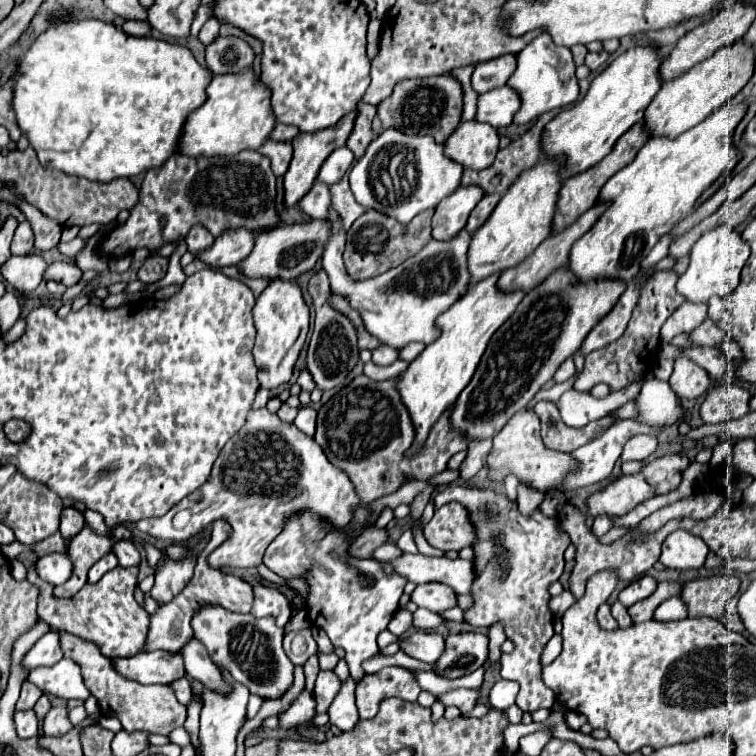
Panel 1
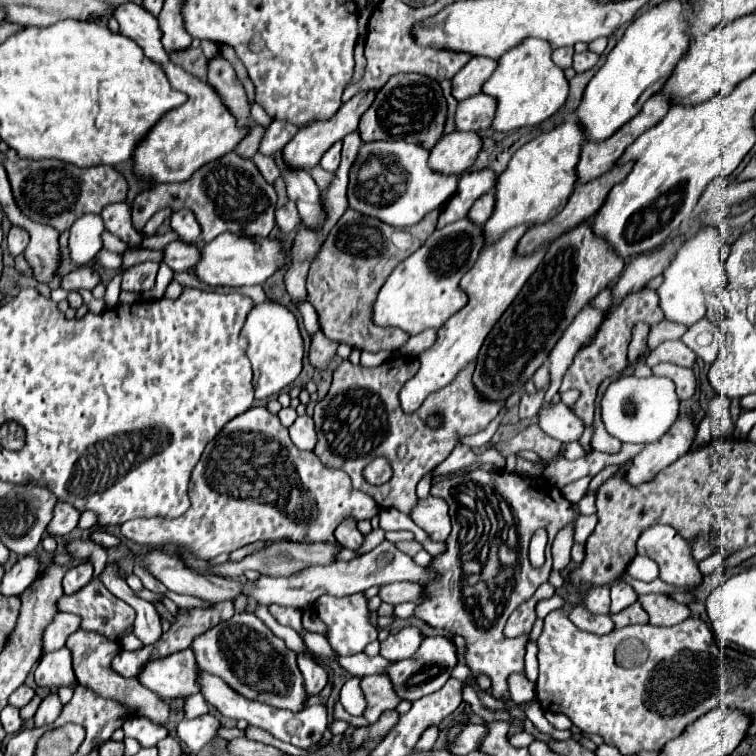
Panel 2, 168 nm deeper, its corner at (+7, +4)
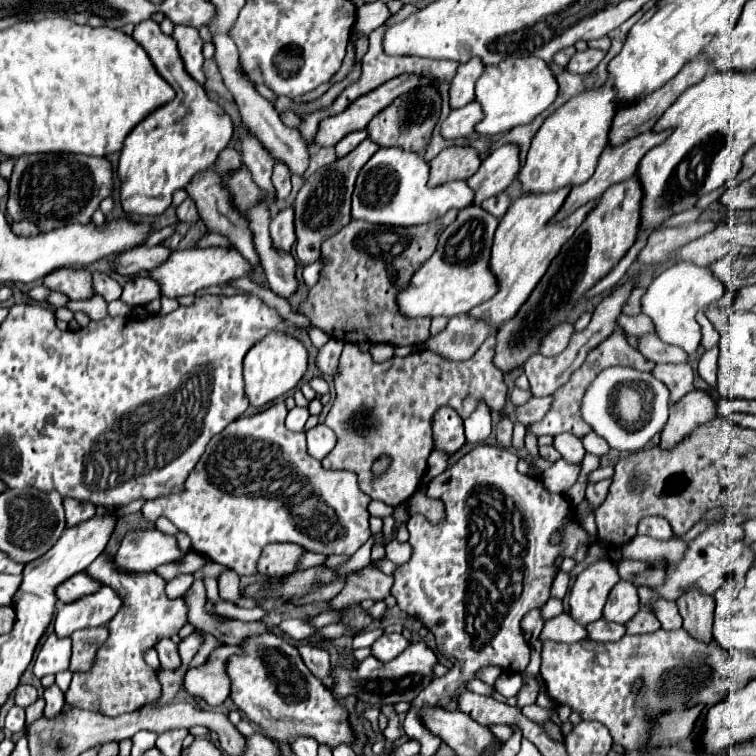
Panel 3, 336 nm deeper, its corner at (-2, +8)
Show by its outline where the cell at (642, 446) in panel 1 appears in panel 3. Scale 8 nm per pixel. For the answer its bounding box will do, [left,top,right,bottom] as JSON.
[582,432,608,456]

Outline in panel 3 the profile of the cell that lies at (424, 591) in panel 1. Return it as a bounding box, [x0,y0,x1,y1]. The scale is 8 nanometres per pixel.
[332,568,392,608]

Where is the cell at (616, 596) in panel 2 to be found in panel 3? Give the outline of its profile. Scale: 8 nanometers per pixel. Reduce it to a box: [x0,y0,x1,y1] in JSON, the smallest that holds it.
[602,580,640,624]

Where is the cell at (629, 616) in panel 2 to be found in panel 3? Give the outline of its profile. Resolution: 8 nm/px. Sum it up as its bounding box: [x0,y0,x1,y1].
[626,610,660,634]

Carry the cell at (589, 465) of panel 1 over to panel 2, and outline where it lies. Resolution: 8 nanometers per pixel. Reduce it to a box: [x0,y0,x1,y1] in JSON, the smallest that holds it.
[565,442,593,460]

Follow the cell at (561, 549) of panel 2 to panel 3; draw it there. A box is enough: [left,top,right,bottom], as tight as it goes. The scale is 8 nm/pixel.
[550,572,568,600]

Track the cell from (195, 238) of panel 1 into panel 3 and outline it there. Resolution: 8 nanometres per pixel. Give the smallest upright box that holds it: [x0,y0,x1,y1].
[176,198,198,224]

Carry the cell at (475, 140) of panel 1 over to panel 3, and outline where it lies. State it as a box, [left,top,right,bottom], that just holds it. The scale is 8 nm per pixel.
[428,146,480,186]

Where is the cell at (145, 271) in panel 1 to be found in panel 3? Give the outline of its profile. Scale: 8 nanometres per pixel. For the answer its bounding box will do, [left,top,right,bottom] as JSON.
[122,274,160,306]

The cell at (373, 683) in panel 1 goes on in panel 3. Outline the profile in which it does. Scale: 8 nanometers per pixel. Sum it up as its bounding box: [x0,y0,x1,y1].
[382,706,400,742]

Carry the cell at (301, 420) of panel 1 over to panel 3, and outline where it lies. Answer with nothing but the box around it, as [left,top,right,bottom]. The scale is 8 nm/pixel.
[306,424,336,460]

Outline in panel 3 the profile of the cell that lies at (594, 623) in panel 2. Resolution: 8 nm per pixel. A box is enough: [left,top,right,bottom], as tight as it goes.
[586,620,626,642]

